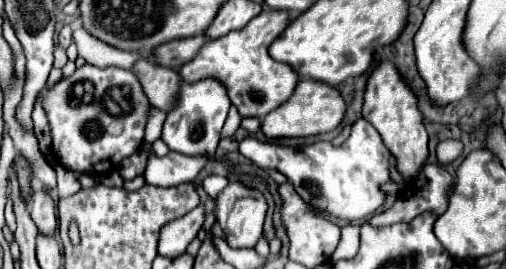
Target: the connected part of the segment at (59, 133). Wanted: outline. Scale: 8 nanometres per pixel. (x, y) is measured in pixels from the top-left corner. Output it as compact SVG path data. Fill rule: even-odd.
M85 64L75 70L73 76L63 78L53 88L43 88L41 92L43 108L49 118L51 134L53 134L53 154L59 160L59 164L67 170L79 170L89 174L107 174L119 168L121 160L131 156L143 142L143 132L147 126L151 104L139 84L139 80L133 76L133 72L123 68L95 68L91 64Z

